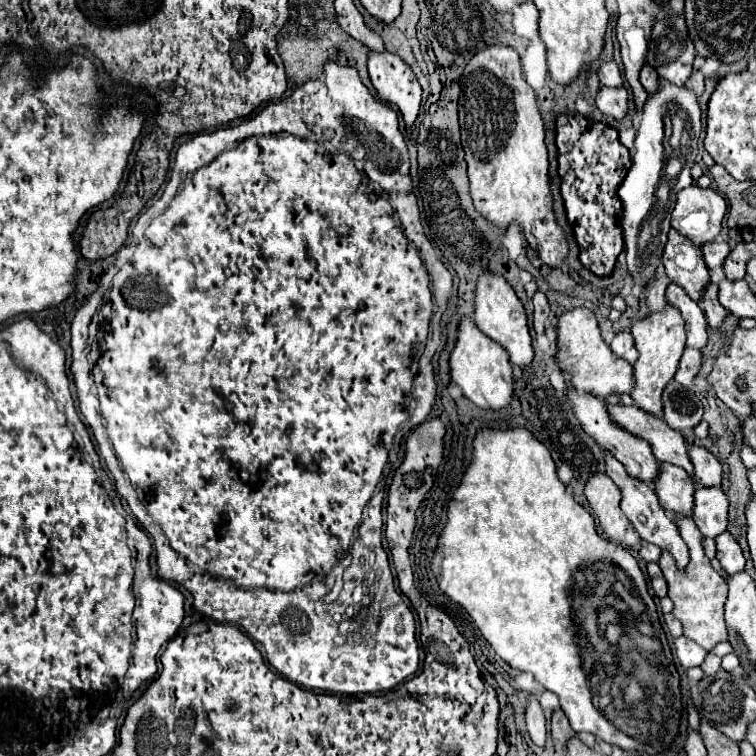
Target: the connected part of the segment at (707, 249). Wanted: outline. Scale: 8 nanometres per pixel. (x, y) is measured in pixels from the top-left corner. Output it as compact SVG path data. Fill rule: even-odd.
M711 241L711 243L705 243L701 247L701 253L703 253L703 259L707 263L707 269L709 269L709 275L713 281L721 281L723 279L723 261L725 257L729 255L729 245L725 241Z

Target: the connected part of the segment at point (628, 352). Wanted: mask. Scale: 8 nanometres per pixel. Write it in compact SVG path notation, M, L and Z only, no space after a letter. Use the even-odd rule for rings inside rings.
M617 333L611 341L611 351L617 355L617 357L623 357L625 361L629 361L631 365L635 363L637 359L637 351L635 351L635 345L633 345L633 337L631 333Z

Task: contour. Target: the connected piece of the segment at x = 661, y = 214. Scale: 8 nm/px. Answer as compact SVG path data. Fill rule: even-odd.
M659 81L659 91L651 99L647 99L643 107L635 139L637 153L619 189L619 197L623 203L623 217L619 225L623 229L627 269L635 283L635 289L643 287L647 279L655 279L655 271L659 271L661 267L667 233L671 229L669 223L671 223L671 211L675 209L677 191L693 183L689 171L695 163L697 141L701 133L699 115L701 113L695 95L689 89L675 87L667 81ZM671 107L677 107L683 113Z

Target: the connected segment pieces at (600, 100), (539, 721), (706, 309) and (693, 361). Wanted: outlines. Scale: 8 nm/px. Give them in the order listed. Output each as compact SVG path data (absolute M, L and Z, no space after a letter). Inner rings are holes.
M601 85L597 91L595 103L601 113L611 115L615 119L623 119L627 113L627 91L625 87L603 87Z
M529 695L529 697L527 697L525 719L527 719L529 737L533 739L533 743L537 743L539 747L543 747L543 745L545 745L545 735L547 735L547 729L545 729L545 715L543 715L543 709L541 709L539 701L535 699L535 695Z
M713 281L703 289L703 295L699 299L699 307L703 309L705 319L707 319L709 327L713 327L713 329L725 319L727 309L723 309L723 305L719 303L719 299L717 299L717 285Z
M685 347L681 363L679 363L679 371L675 375L675 381L681 383L683 387L693 387L693 379L697 375L699 367L701 367L701 353L691 349L691 347Z

